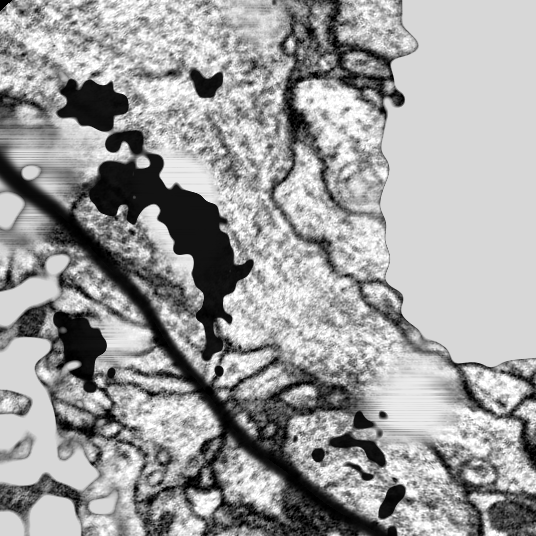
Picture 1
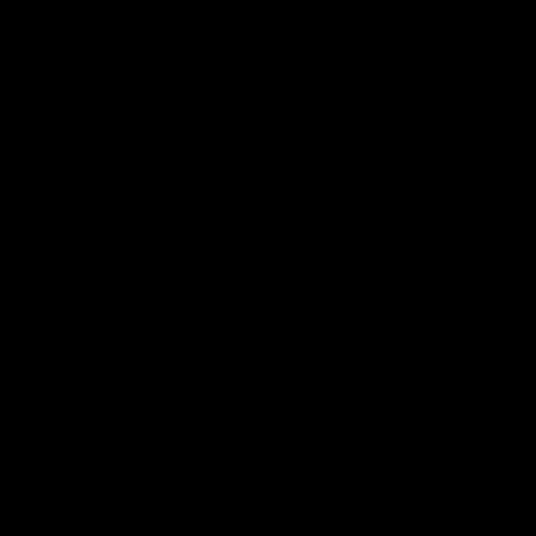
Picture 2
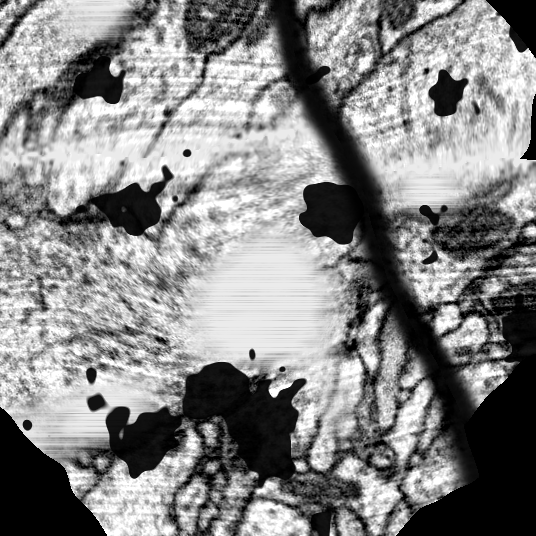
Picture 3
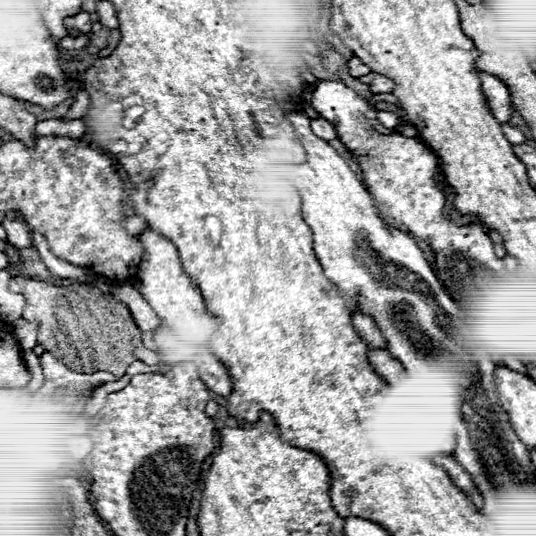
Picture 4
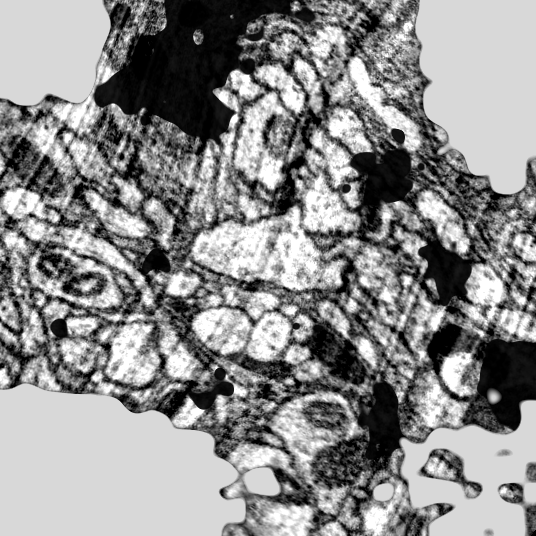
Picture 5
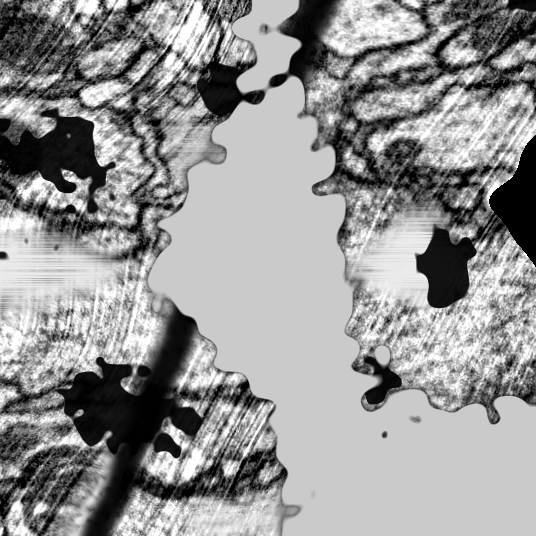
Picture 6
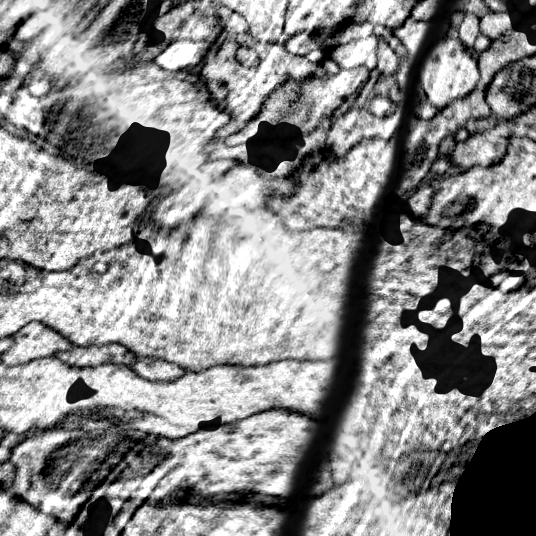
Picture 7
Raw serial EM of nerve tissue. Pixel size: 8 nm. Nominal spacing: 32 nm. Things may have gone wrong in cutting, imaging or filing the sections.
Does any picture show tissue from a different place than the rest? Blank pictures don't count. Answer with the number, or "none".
5

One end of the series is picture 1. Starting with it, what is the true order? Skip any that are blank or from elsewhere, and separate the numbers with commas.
1, 3, 7, 6, 4

